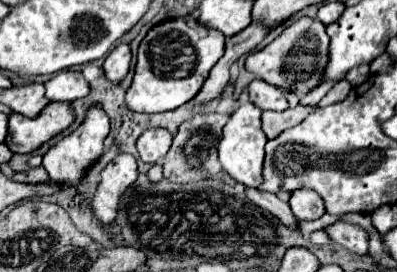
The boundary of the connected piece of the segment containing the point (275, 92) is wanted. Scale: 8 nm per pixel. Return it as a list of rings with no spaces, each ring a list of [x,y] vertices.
[[[253,79],[247,87],[249,99],[263,111],[285,111],[289,107],[289,101],[285,99],[283,91],[279,87],[271,87],[269,83],[261,79]]]

